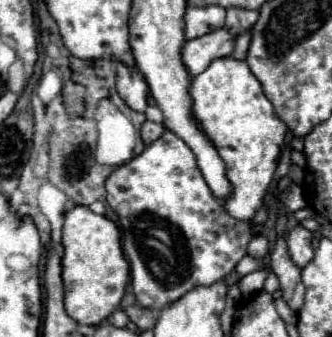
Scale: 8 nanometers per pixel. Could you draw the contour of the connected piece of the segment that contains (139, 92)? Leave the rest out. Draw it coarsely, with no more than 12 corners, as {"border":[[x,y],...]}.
{"border":[[116,63],[116,89],[124,103],[146,111],[148,85],[140,71]]}

